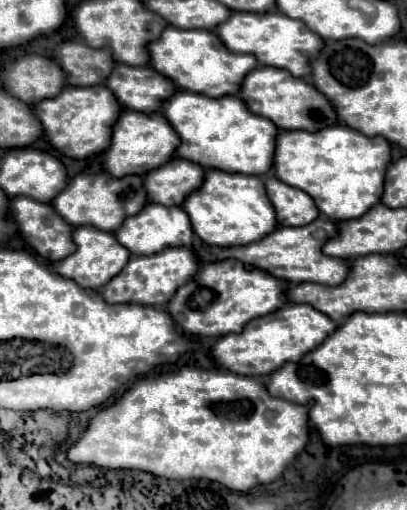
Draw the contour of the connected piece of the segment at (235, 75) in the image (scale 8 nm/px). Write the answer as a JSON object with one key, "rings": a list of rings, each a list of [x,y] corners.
{"rings":[[[167,26],[153,42],[153,62],[151,66],[165,74],[167,78],[173,78],[179,88],[193,90],[199,94],[209,94],[211,98],[219,98],[221,94],[239,94],[241,82],[245,80],[245,74],[257,66],[257,58],[253,54],[233,54],[229,52],[219,36],[209,30],[179,30],[173,26]]]}

